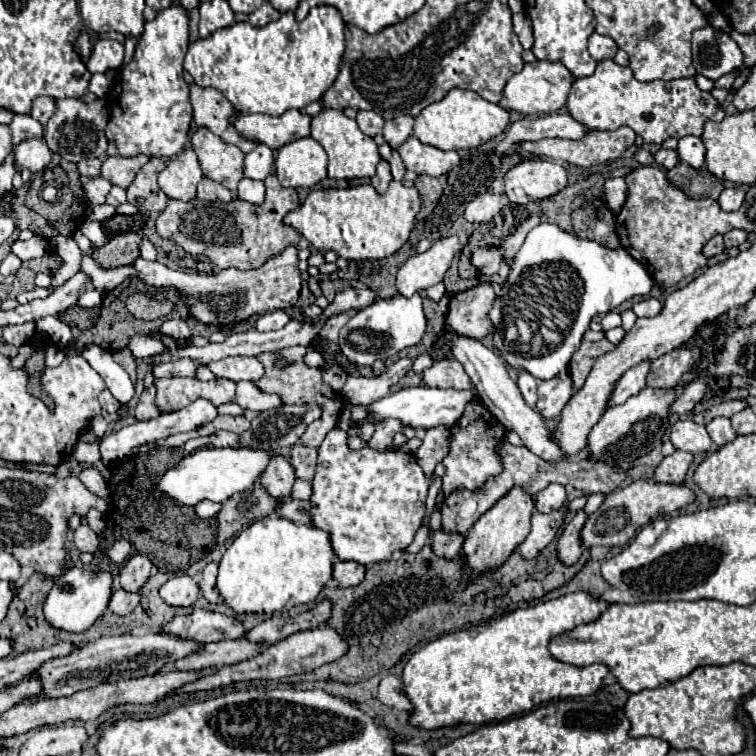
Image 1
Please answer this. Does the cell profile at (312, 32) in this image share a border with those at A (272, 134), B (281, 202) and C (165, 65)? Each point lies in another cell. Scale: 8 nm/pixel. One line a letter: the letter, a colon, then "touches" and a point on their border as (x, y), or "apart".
A: touches (268, 113)
B: apart
C: touches (185, 56)

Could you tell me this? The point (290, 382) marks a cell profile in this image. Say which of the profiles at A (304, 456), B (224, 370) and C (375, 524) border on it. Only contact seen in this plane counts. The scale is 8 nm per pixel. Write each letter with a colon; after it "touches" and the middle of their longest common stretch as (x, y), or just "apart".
A: touches (307, 445)
B: touches (263, 368)
C: touches (325, 435)

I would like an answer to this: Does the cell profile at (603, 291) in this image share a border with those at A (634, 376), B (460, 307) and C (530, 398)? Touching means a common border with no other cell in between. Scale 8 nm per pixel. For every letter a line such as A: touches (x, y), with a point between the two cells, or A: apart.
A: apart
B: touches (489, 312)
C: touches (530, 374)

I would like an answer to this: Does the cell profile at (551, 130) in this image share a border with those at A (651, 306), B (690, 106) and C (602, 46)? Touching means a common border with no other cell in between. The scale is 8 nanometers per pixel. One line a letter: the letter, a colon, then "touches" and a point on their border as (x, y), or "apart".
A: apart
B: touches (579, 120)
C: apart

